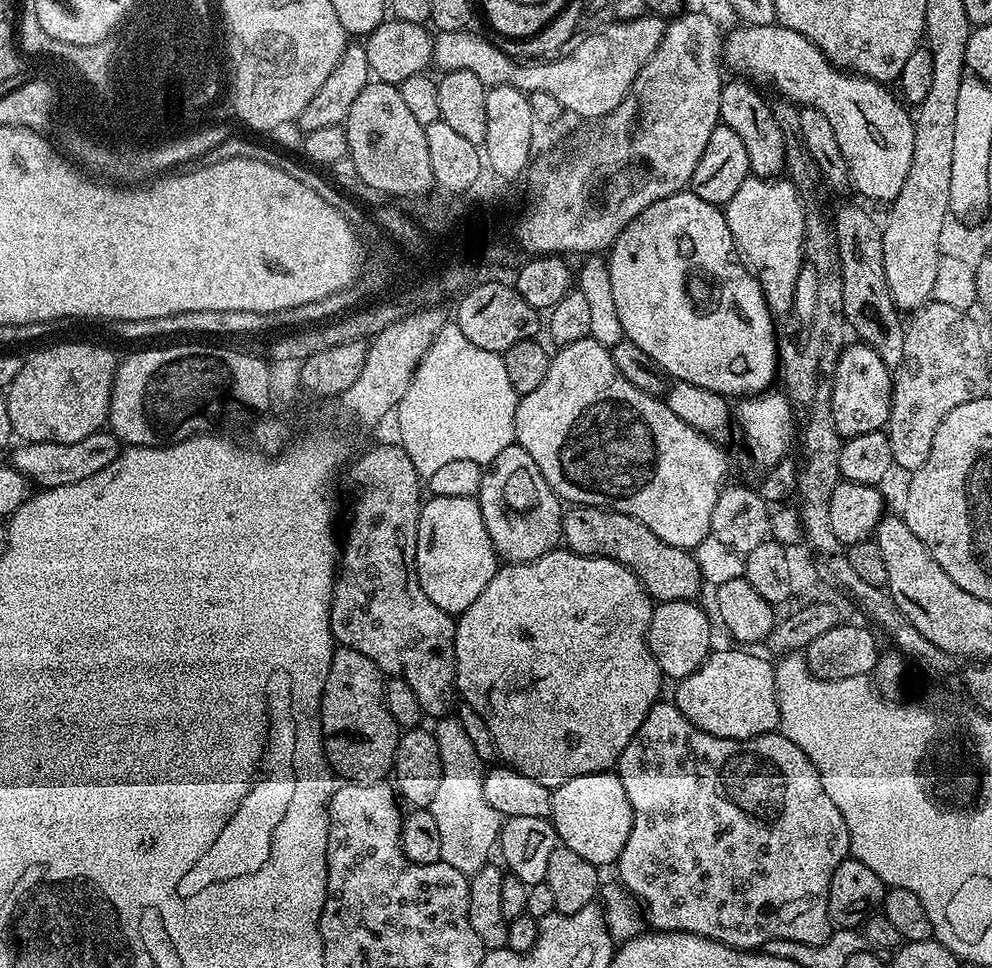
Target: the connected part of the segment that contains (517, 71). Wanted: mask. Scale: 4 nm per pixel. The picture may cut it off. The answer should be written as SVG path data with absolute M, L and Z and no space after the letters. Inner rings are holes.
M645 14L633 20L611 23L605 26L604 32L596 32L593 36L586 37L585 40L583 38L577 39L564 55L556 60L547 60L546 62L511 60L509 56L502 54L502 50L495 43L491 44L490 41L475 36L472 30L442 32L432 41L432 64L435 67L440 67L441 73L470 70L470 74L478 74L480 81L488 88L505 84L526 93L551 94L564 107L565 113L571 114L573 112L576 116L585 116L583 119L591 122L599 120L601 116L614 110L614 106L618 106L618 102L622 102L622 98L626 98L634 78L638 78L642 66L646 66L646 62L650 62L654 50L658 50L658 42L662 42L666 20L663 16Z

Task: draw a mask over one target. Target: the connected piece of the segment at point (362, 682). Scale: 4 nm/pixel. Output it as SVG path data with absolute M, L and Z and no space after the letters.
M337 647L332 654L330 674L326 674L326 686L320 699L320 729L324 731L324 753L328 765L337 777L353 784L375 784L391 773L392 763L398 750L402 729L396 725L390 710L384 705L385 677L380 667L366 654L358 650Z

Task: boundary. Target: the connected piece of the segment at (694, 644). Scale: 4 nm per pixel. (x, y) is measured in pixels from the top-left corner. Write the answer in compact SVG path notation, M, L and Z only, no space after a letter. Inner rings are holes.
M661 600L652 609L648 627L648 649L658 662L661 677L684 680L702 666L712 644L712 624L696 600ZM712 644L712 645L711 645Z

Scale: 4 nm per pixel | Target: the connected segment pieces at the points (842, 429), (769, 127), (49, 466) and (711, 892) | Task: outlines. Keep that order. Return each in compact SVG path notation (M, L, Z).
M863 342L855 343L849 343L841 352L836 371L830 377L832 418L834 426L844 438L881 431L887 425L892 405L893 373L886 366L886 362L878 358L874 349Z
M732 78L720 89L720 118L738 138L742 138L742 146L746 146L746 156L751 175L765 178L776 178L785 171L784 139L782 130L778 130L778 122L774 122L772 105L760 97L761 89L755 83L744 78Z
M110 430L90 434L82 438L82 442L34 442L33 444L24 442L19 446L21 448L11 449L11 467L16 468L40 490L82 482L82 478L90 478L98 474L98 470L106 470L106 466L117 460L122 451L120 441Z
M657 702L646 714L642 726L638 726L626 750L622 750L618 765L618 775L622 786L626 786L626 798L630 798L632 807L632 829L630 838L626 838L626 846L622 846L622 854L616 859L614 871L624 889L640 901L647 923L657 932L685 932L705 936L708 940L717 940L731 948L745 950L763 949L764 944L771 940L807 944L826 942L828 933L834 928L828 916L830 878L834 878L834 870L838 870L840 863L849 859L850 853L846 818L842 818L842 810L838 810L830 794L826 794L826 786L822 786L820 772L812 765L812 759L802 754L794 742L779 734L755 736L753 740L727 740L706 734L691 724L675 703L664 703Z

